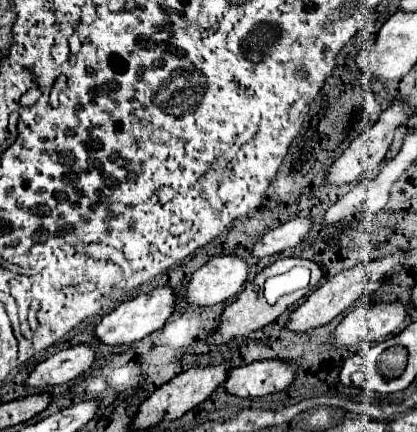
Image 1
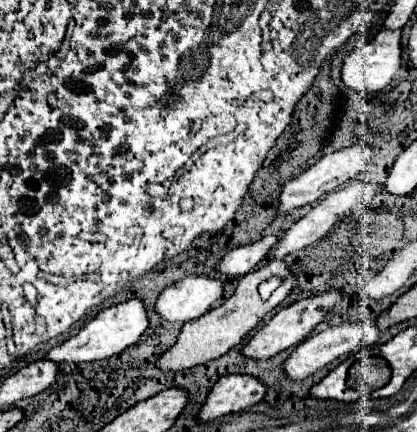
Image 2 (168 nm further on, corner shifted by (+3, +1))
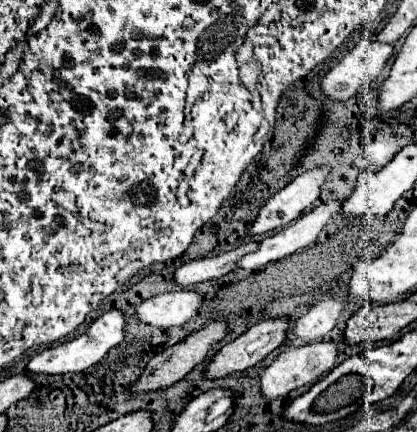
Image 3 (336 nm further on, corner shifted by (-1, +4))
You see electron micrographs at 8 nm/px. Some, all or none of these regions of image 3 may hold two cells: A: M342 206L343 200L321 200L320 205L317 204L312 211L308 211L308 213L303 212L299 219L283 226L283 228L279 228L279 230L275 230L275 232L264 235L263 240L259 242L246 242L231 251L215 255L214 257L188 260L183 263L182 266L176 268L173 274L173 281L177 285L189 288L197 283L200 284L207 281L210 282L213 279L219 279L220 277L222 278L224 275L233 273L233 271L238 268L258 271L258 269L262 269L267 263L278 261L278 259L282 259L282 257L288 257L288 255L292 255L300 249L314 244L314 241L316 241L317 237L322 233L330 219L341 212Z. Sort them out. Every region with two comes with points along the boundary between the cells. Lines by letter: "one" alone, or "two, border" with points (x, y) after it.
A: two, border (259, 242), (257, 249), (247, 252), (237, 262), (238, 267)

